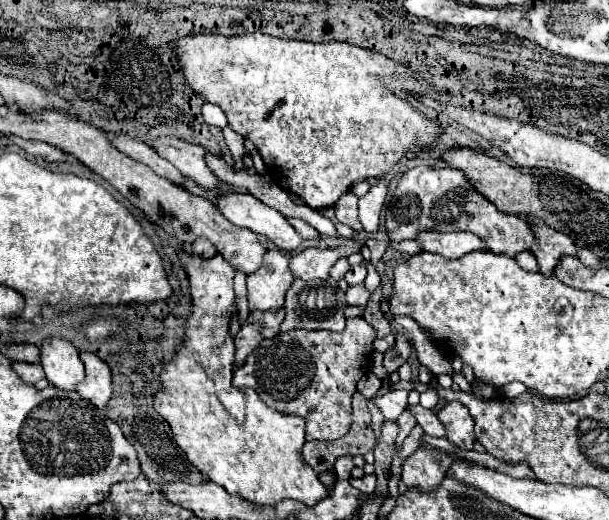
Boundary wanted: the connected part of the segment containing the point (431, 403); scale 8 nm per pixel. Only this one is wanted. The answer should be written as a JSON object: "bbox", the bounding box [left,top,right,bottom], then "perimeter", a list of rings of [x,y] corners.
{"bbox":[420,374,440,410],"perimeter":[[[432,374],[432,380],[430,380],[430,384],[428,384],[428,390],[420,394],[420,404],[422,404],[424,408],[434,410],[436,404],[438,404],[438,400],[440,400],[440,394],[438,394],[438,382],[436,382],[436,376]]]}

